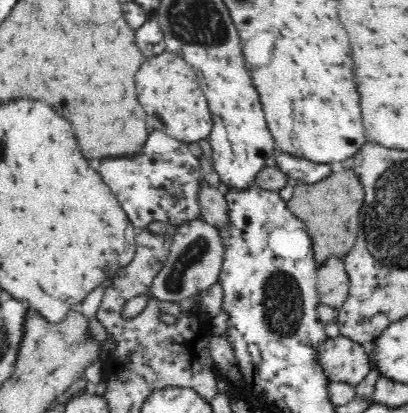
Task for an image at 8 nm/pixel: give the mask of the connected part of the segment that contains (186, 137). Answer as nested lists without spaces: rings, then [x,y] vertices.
[[[166,50],[162,55],[146,59],[136,73],[136,91],[140,105],[148,113],[148,125],[152,125],[152,129],[156,129],[158,121],[162,125],[160,131],[187,144],[199,142],[210,135],[213,119],[210,119],[209,105],[206,105],[194,69],[182,57]]]

